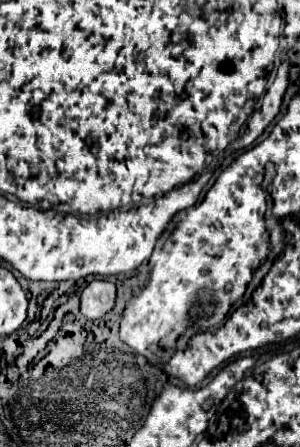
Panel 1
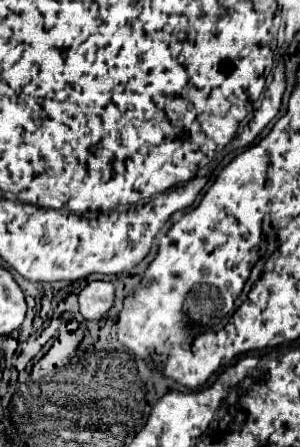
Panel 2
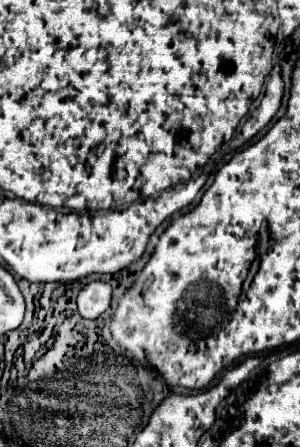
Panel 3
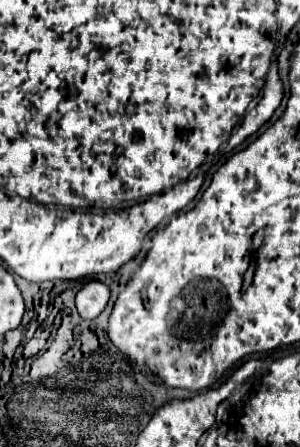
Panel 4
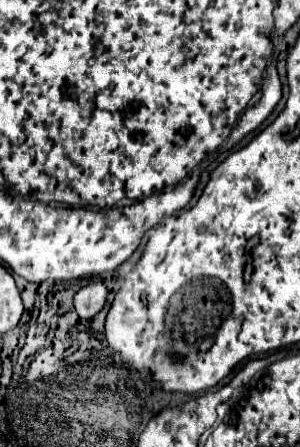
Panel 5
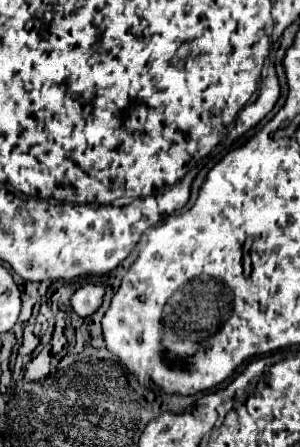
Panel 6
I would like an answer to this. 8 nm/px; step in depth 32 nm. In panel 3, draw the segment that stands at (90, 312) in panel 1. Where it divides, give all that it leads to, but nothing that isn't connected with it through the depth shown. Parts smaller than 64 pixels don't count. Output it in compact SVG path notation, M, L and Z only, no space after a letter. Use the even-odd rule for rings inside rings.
M90 282L78 294L78 300L76 300L78 312L84 318L94 320L110 306L110 298L112 298L110 284L106 284L106 282Z

